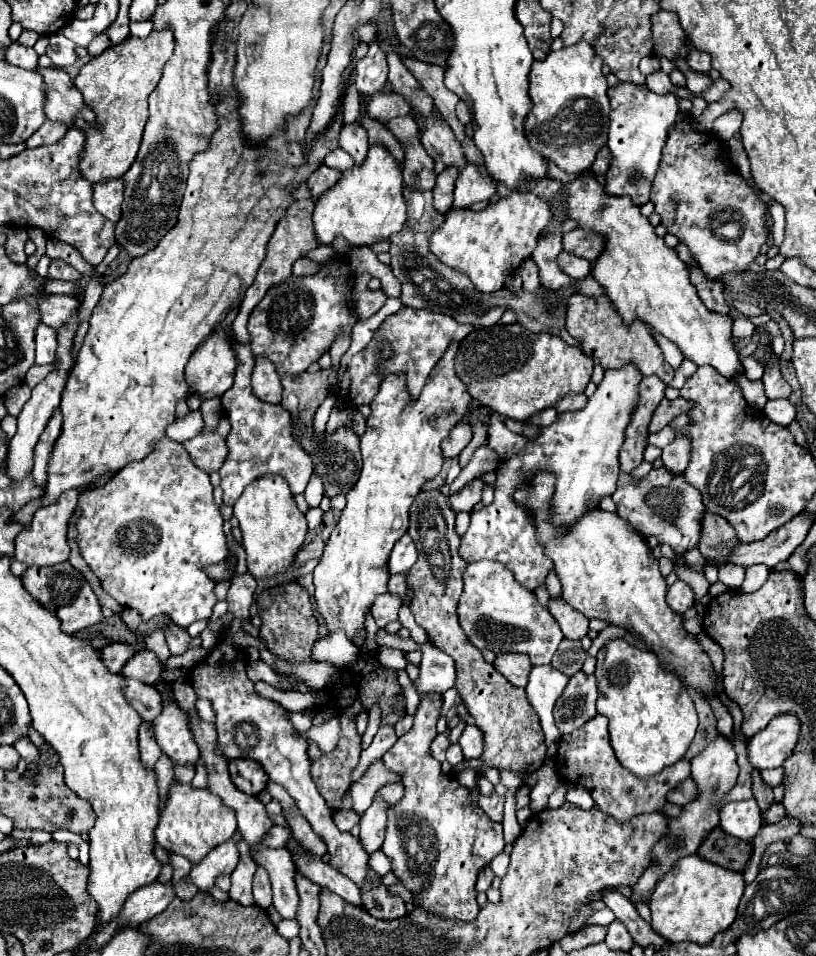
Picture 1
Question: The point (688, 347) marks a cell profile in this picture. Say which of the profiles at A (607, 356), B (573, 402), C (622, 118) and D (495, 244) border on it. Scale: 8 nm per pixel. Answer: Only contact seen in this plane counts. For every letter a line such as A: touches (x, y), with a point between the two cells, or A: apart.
A: touches (621, 316)
B: apart
C: touches (621, 195)
D: touches (535, 195)

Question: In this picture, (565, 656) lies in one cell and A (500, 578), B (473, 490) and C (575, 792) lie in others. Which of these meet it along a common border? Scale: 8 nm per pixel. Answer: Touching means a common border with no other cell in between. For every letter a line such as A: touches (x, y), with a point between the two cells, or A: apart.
A: touches (555, 650)
B: apart
C: apart

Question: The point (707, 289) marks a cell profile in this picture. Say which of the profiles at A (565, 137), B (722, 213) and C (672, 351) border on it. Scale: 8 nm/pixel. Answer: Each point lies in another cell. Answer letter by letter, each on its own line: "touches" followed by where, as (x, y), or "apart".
A: apart
B: touches (707, 274)
C: apart

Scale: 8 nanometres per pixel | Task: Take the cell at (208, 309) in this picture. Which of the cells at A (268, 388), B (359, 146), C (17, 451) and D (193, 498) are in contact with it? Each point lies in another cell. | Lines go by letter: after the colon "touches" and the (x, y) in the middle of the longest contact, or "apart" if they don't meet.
A: apart
B: touches (338, 135)
C: touches (64, 385)
D: touches (143, 456)

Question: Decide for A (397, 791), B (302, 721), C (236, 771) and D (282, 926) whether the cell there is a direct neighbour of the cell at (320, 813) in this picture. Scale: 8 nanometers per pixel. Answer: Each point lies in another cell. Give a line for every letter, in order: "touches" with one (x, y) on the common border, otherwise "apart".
A: apart
B: touches (293, 723)
C: touches (255, 761)
D: apart

